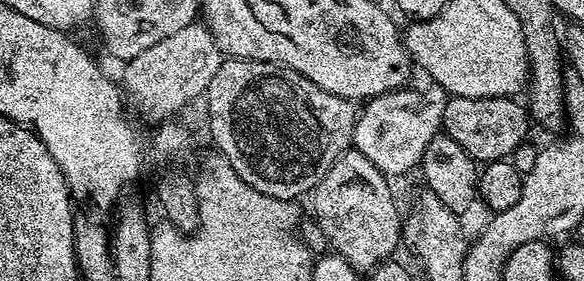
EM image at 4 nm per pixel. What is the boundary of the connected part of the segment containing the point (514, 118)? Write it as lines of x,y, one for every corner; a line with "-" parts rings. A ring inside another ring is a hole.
459,95
447,98
444,105
444,117
442,118
442,131
464,149
479,164
493,163
496,159
506,159
521,143
527,142
526,135
532,128
532,120
527,108
518,104
514,97
460,97

